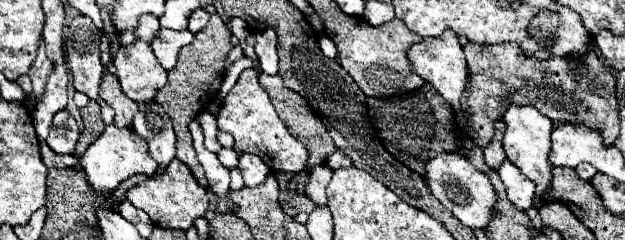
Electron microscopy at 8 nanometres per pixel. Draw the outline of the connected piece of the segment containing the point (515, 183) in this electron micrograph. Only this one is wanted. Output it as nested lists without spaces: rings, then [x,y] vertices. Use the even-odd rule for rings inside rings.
[[[505,161],[499,169],[501,181],[507,189],[509,201],[515,205],[519,211],[527,211],[531,207],[531,195],[535,193],[535,183],[531,183],[519,169],[515,169],[513,163]]]

